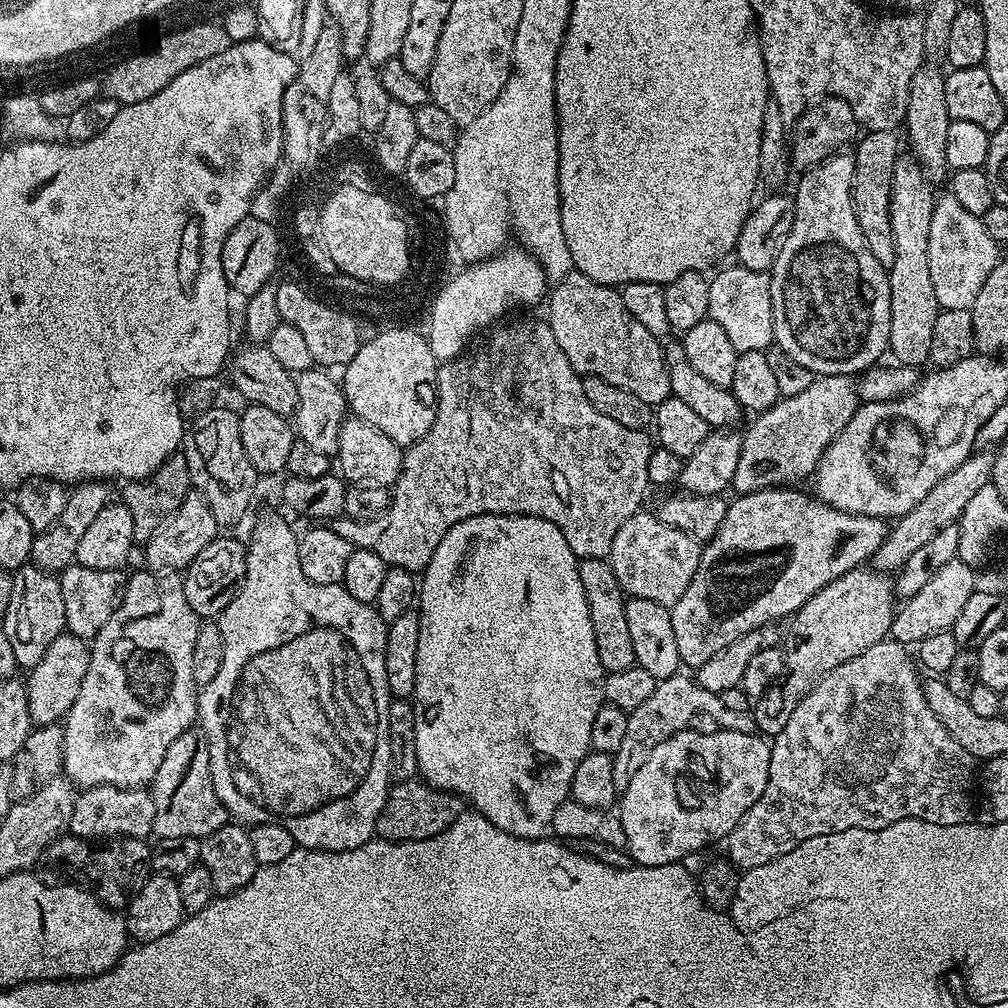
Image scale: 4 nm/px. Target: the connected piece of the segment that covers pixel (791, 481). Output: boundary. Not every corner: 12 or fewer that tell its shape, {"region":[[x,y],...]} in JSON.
{"region":[[816,376],[743,433],[737,493],[796,486],[854,418],[853,377]]}

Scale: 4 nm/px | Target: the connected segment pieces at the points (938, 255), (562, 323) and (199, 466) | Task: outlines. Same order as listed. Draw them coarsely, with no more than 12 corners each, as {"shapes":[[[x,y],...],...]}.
{"shapes":[[[936,196],[930,278],[970,310],[1001,249],[958,198]],[[555,281],[550,330],[581,377],[653,406],[672,395],[661,341],[615,287]],[[205,408],[182,451],[217,525],[238,523],[258,473],[239,415]]]}

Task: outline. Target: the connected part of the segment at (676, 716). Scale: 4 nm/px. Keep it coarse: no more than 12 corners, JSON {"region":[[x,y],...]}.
{"region":[[691,675],[657,680],[628,713],[613,755],[614,786],[700,711],[723,731],[753,734],[755,715],[731,708]]}

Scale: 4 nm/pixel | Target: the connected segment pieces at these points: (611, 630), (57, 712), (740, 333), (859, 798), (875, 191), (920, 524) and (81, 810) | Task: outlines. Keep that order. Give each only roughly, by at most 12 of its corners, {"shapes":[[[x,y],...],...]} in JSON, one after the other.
{"shapes":[[[607,559],[578,578],[605,673],[633,667],[626,594]],[[65,630],[27,673],[33,725],[60,724],[86,666],[89,641]],[[721,267],[709,317],[734,350],[773,343],[769,273]],[[889,638],[771,741],[726,860],[973,815],[974,757]],[[865,131],[852,152],[854,218],[870,254],[894,266],[895,131]],[[976,450],[889,527],[871,567],[889,574],[938,530],[957,523],[990,483]],[[103,784],[73,802],[67,831],[84,840],[154,833],[147,787]]]}

